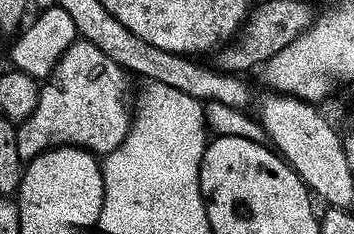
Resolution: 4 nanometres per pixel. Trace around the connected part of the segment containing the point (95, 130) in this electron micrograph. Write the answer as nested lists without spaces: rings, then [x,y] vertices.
[[[75,40],[64,52],[49,78],[41,83],[36,108],[18,126],[20,156],[29,160],[56,146],[80,146],[95,156],[113,152],[130,131],[132,114],[129,109],[126,111],[126,78],[128,79],[127,71],[116,64],[116,60],[106,56],[96,44],[87,40]]]

